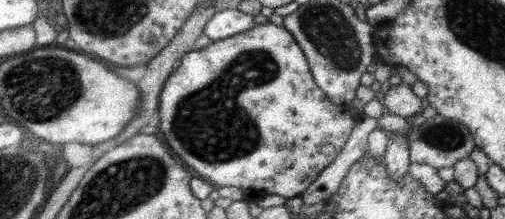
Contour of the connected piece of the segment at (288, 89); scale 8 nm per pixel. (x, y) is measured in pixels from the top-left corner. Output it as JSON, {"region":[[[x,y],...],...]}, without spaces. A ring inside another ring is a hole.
{"region":[[[269,21],[265,24],[255,24],[251,29],[237,35],[214,41],[200,50],[185,52],[179,65],[164,81],[158,97],[158,114],[158,127],[165,137],[167,145],[171,147],[172,153],[215,188],[227,186],[238,187],[241,190],[251,189],[251,191],[263,191],[265,196],[278,195],[286,199],[303,194],[303,190],[315,181],[320,171],[337,157],[343,144],[347,143],[353,124],[357,124],[357,120],[361,118],[361,115],[351,114],[348,105],[333,105],[327,99],[327,96],[315,85],[307,59],[299,45],[295,43],[293,36],[283,26],[271,24]]]}

